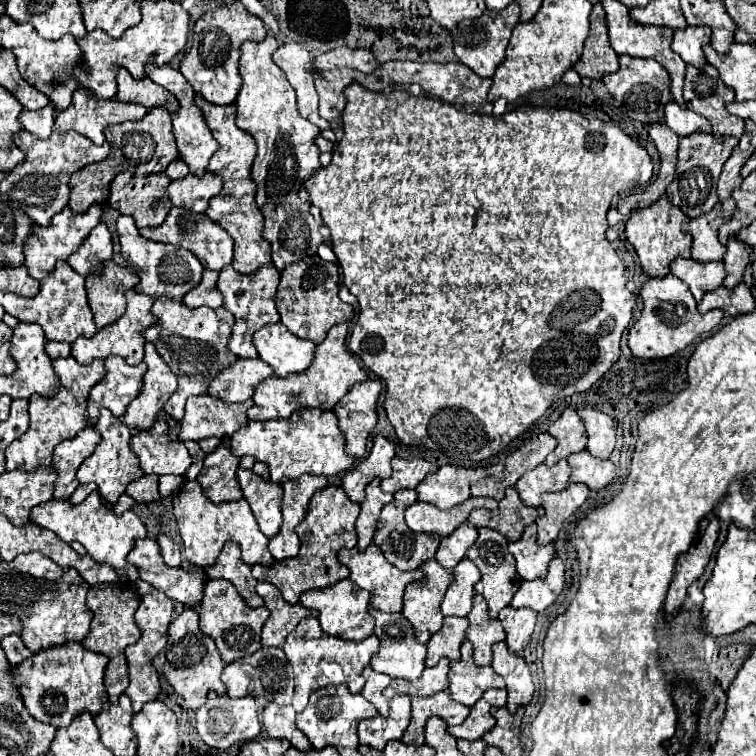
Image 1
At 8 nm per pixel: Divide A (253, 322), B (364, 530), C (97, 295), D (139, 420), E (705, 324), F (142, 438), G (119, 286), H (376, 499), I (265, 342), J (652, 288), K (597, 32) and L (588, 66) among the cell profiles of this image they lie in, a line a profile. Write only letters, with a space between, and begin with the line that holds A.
A
B H
C G
D
E J
F
I
K L

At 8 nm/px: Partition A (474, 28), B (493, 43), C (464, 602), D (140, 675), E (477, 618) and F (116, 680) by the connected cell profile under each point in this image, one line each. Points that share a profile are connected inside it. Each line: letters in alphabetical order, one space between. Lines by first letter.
A B
C
D
E
F

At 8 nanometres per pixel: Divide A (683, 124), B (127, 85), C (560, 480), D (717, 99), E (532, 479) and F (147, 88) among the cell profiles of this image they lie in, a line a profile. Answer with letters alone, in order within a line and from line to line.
A
B F
C E
D

